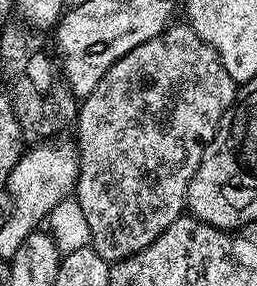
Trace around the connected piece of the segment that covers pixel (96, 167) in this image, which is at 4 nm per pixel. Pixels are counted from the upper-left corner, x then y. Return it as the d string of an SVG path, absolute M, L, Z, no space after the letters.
M170 26L157 36L135 46L131 54L116 60L107 70L107 74L103 74L99 86L95 86L95 90L91 90L91 94L80 101L81 109L77 112L77 120L75 116L75 128L77 124L75 155L78 170L75 199L79 202L79 206L83 206L83 215L87 217L91 247L102 258L116 262L134 256L139 250L151 246L151 242L155 242L155 238L159 238L159 234L163 234L163 230L167 230L167 226L171 226L171 222L175 222L186 211L185 191L189 188L191 178L195 178L195 170L199 170L199 162L203 158L205 148L216 134L223 114L236 100L238 91L239 86L231 78L231 74L223 70L223 62L210 44L203 42L203 38L199 38L199 34L195 34L188 26L182 28Z

